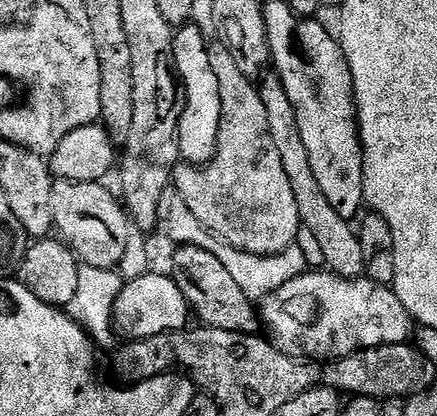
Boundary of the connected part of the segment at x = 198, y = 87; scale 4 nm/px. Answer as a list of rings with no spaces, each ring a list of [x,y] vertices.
[[[190,22],[173,33],[173,65],[177,68],[177,78],[181,81],[185,98],[184,112],[180,118],[177,141],[182,159],[189,164],[204,166],[213,160],[217,152],[219,122],[222,120],[222,102],[219,98],[219,78],[211,70],[211,47],[206,33]]]

